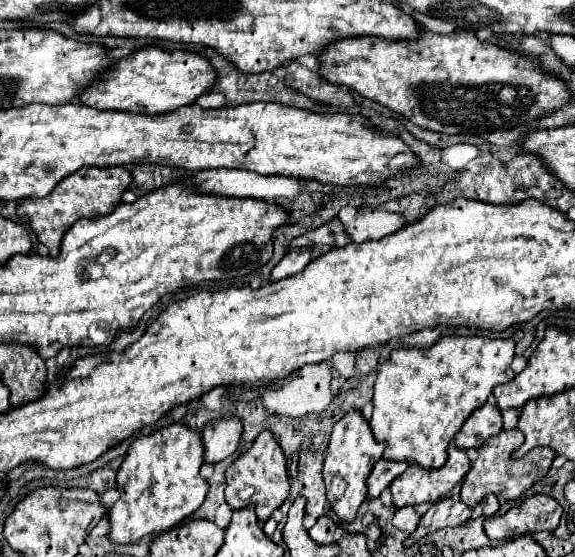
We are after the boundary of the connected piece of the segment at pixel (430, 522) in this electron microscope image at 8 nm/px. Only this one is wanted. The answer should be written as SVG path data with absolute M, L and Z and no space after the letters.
M442 499L428 509L428 513L420 519L416 531L410 537L414 541L420 541L424 535L432 531L464 525L468 519L472 519L472 509L468 505L464 505L462 501L454 503L452 499Z

